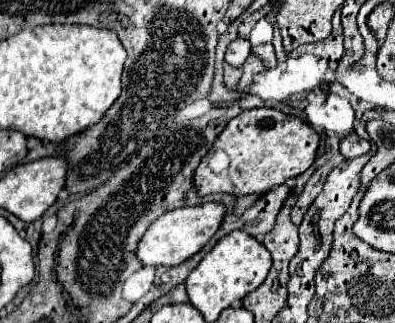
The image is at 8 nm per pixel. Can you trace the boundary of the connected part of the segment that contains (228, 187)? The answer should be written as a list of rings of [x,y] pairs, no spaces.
[[[274,108],[244,110],[226,124],[214,142],[214,150],[224,152],[230,158],[230,164],[220,172],[214,172],[204,158],[194,176],[198,194],[208,196],[214,192],[228,192],[234,196],[244,196],[270,192],[288,178],[296,178],[306,172],[314,164],[318,144],[320,134],[298,116],[288,116]]]

